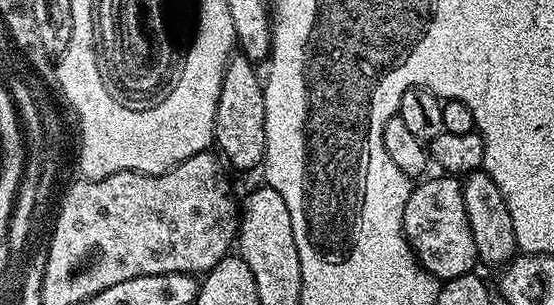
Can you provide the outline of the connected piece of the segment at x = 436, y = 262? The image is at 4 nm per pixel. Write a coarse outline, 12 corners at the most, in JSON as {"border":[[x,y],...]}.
{"border":[[422,178],[401,226],[442,281],[478,266],[462,180]]}

